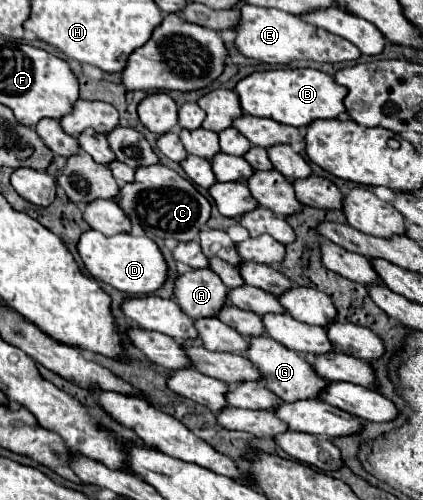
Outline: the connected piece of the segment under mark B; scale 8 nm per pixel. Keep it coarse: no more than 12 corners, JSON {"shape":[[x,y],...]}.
{"shape":[[315,68],[237,82],[245,114],[295,128],[345,112],[345,88]]}

